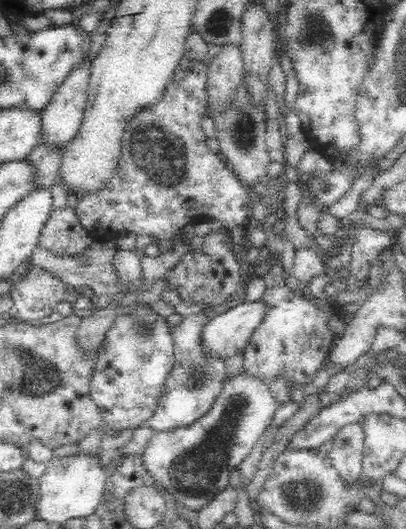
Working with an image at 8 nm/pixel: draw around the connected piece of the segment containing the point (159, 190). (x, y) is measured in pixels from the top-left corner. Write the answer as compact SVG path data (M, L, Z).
M182 56L172 76L166 80L166 86L156 98L156 102L138 108L126 120L124 132L118 142L120 155L110 176L94 190L69 186L69 192L77 198L74 210L78 220L93 240L112 239L124 232L134 233L136 236L146 235L150 236L151 242L144 252L148 256L158 256L169 239L180 234L182 227L195 218L213 219L222 229L230 229L237 224L251 221L250 188L233 173L219 154L209 151L207 137L201 128L201 119L207 115L209 108L208 71L209 65L206 61L200 62Z

